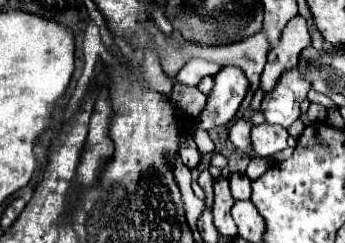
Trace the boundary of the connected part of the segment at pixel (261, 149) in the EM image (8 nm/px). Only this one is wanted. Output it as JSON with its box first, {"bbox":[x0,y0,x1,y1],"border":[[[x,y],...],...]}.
{"bbox":[251,125,287,157],"border":[[[257,125],[251,129],[251,141],[253,141],[253,151],[257,157],[271,157],[277,151],[287,147],[287,129],[277,127],[277,125]]]}

